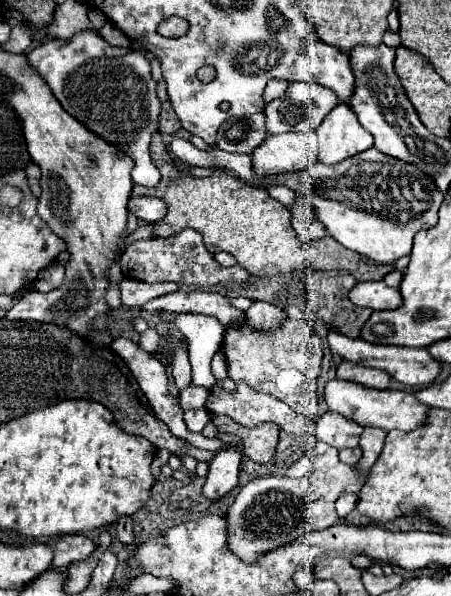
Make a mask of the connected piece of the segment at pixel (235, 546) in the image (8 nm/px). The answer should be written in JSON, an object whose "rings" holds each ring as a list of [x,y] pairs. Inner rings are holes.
{"rings":[[[368,431],[368,445],[364,445],[364,459],[358,463],[360,467],[358,473],[350,465],[340,463],[338,450],[335,447],[327,443],[318,443],[312,451],[314,467],[306,477],[290,479],[290,477],[270,475],[270,477],[256,477],[250,483],[246,483],[226,513],[230,551],[244,563],[256,563],[258,557],[262,557],[268,551],[288,545],[310,531],[326,529],[338,523],[334,511],[336,499],[340,497],[342,491],[356,491],[356,493],[360,491],[366,475],[370,473],[370,467],[376,461],[376,455],[380,453],[382,443],[384,443],[382,435]]]}

